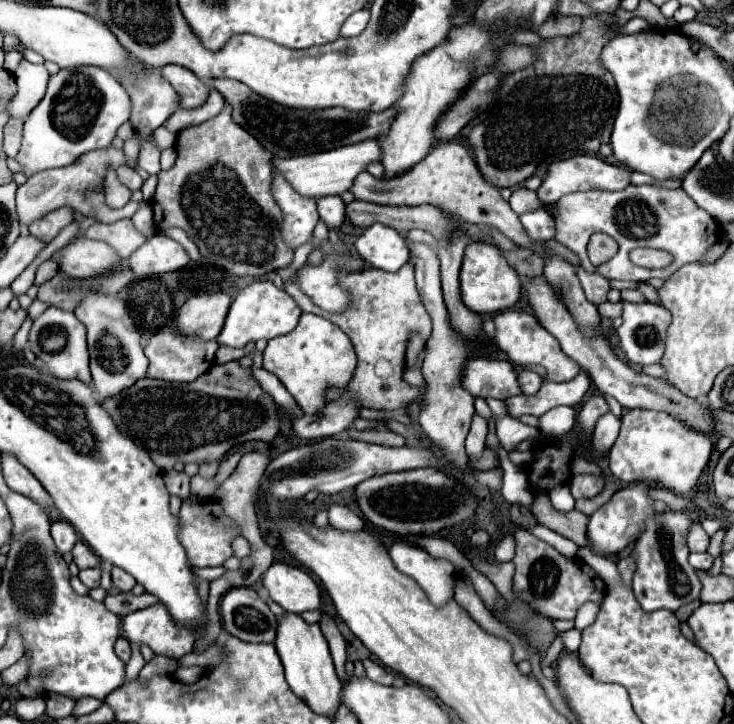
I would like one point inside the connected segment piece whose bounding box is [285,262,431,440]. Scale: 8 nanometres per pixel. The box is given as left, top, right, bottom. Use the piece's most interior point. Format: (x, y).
(387, 309)

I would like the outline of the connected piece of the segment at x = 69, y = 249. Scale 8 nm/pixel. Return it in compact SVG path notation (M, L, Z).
M79 236L73 244L65 246L59 256L59 270L73 278L105 274L113 270L113 264L119 260L117 252L109 244L91 240L87 236Z

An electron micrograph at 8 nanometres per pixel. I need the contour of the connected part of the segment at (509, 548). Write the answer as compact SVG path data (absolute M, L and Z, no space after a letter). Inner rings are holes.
M509 534L507 538L503 538L499 544L497 544L497 548L495 548L495 560L499 560L499 562L509 562L509 560L513 560L513 554L515 554L515 538L513 538L513 534Z

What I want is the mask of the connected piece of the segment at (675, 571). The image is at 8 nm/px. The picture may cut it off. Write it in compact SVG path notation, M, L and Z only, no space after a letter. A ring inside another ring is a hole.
M659 512L653 518L649 518L645 532L639 536L633 556L637 560L637 572L633 576L633 592L645 612L653 610L677 610L693 600L699 598L701 582L693 570L693 566L687 562L689 548L685 544L685 536L689 532L691 518L687 512Z

